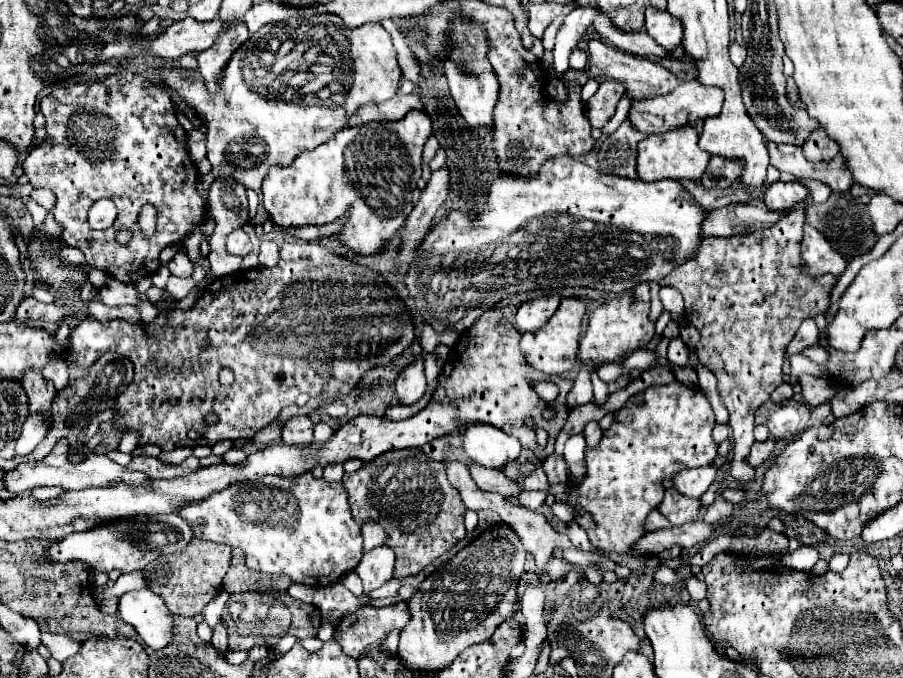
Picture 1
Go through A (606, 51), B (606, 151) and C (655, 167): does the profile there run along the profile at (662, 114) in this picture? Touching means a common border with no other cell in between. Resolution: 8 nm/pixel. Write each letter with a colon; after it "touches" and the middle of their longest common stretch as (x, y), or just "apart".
A: touches (657, 95)
B: touches (636, 129)
C: touches (672, 130)

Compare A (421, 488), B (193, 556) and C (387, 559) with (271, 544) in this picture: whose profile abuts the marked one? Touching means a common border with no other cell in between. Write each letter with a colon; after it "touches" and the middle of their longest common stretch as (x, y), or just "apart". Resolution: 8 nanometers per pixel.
A: touches (350, 504)
B: touches (214, 541)
C: touches (360, 560)

